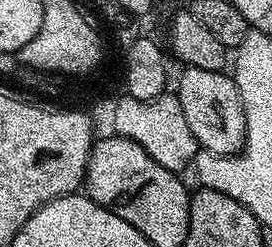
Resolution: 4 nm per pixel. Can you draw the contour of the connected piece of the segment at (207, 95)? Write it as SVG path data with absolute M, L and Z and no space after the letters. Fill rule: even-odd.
M190 67L182 71L177 96L181 111L185 111L185 123L189 123L189 131L193 131L200 150L208 149L215 153L216 158L242 154L243 146L247 143L247 128L234 76L223 71L201 71Z

